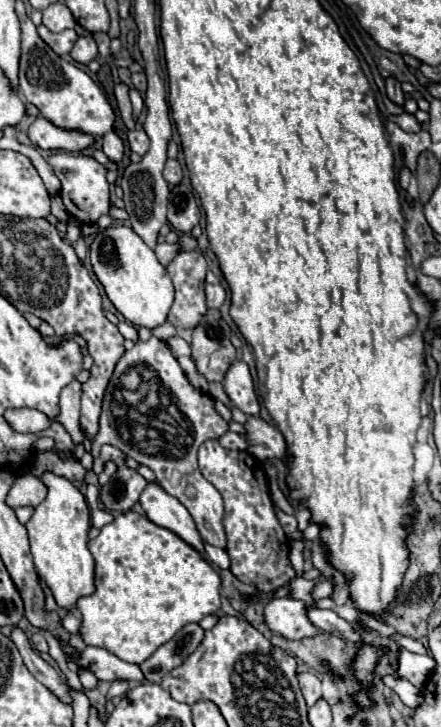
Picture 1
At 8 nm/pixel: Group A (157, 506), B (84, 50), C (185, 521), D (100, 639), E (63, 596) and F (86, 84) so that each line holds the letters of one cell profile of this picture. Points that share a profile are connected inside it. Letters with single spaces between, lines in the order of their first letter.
A C
B
D
E
F

